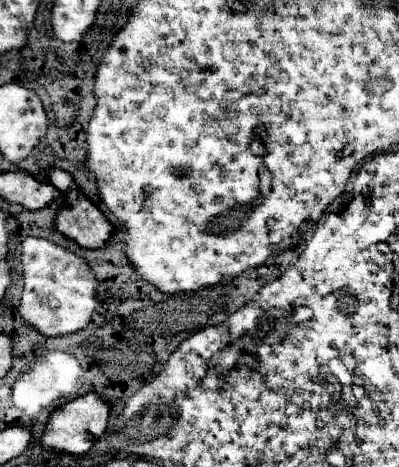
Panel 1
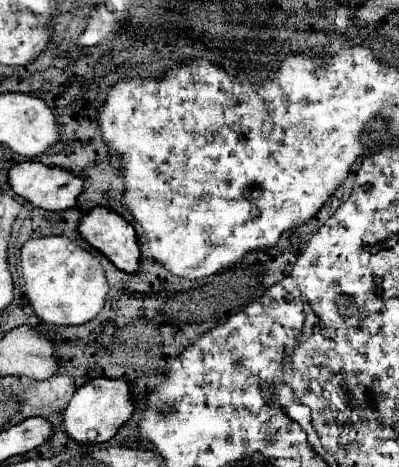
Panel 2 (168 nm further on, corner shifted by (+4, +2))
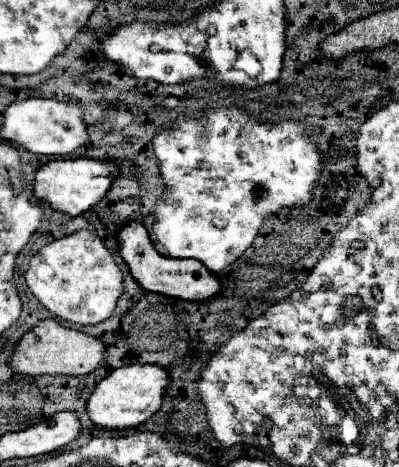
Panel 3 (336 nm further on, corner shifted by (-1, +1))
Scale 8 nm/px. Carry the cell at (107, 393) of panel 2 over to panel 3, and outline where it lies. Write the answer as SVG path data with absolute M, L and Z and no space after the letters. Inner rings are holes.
M136 363L136 365L114 369L96 385L92 395L88 397L86 415L92 421L94 429L122 431L122 429L138 427L160 409L164 387L168 387L168 373L158 365Z

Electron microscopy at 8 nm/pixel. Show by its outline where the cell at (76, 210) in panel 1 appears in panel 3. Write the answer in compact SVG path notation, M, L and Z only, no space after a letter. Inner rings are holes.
M130 221L124 227L120 227L116 231L116 241L118 241L120 257L128 265L130 275L146 291L154 291L154 293L162 293L162 295L170 295L170 297L178 297L178 299L188 299L188 301L200 301L200 299L206 299L208 295L214 295L220 289L218 279L200 261L172 259L172 257L160 255L152 245L146 227L138 221Z

